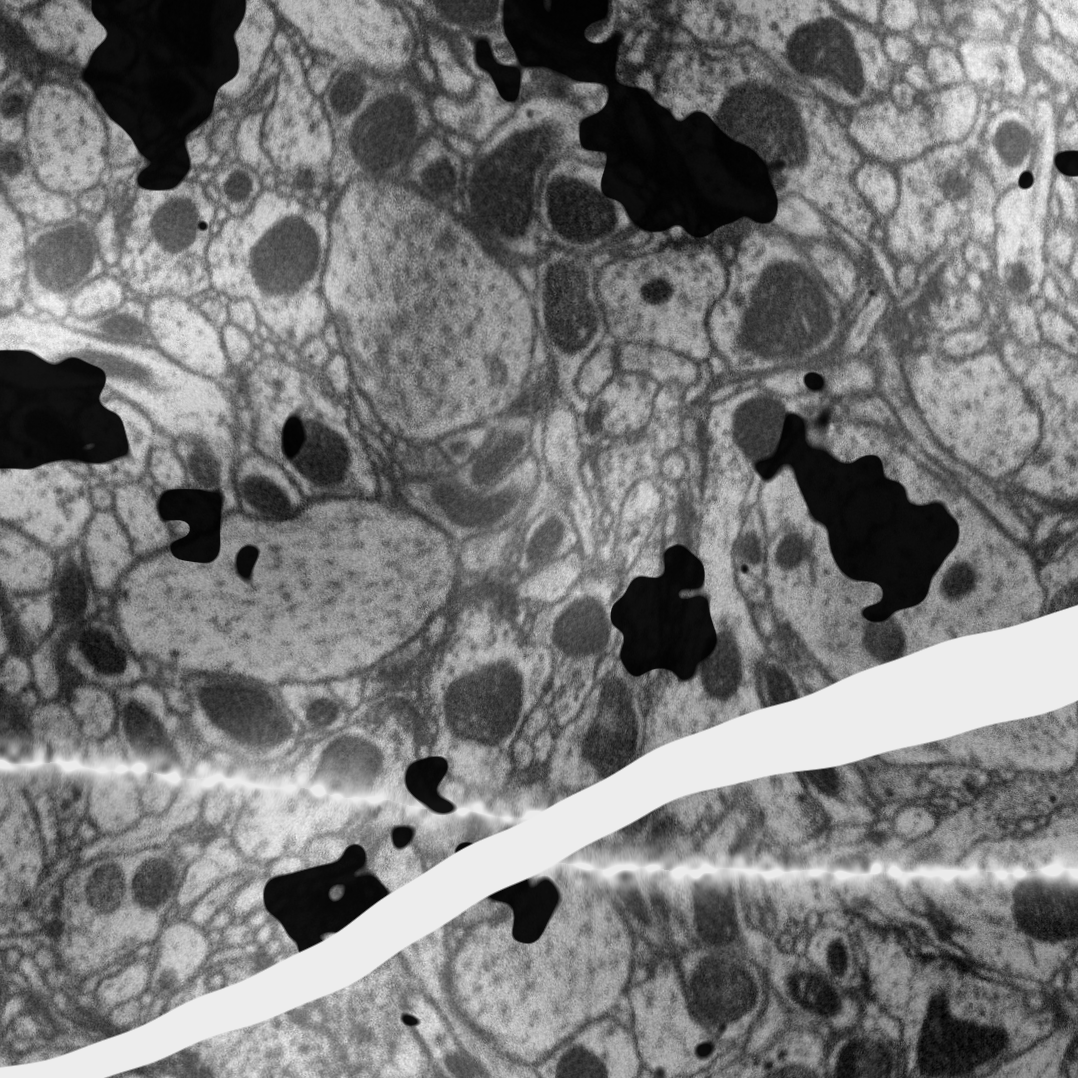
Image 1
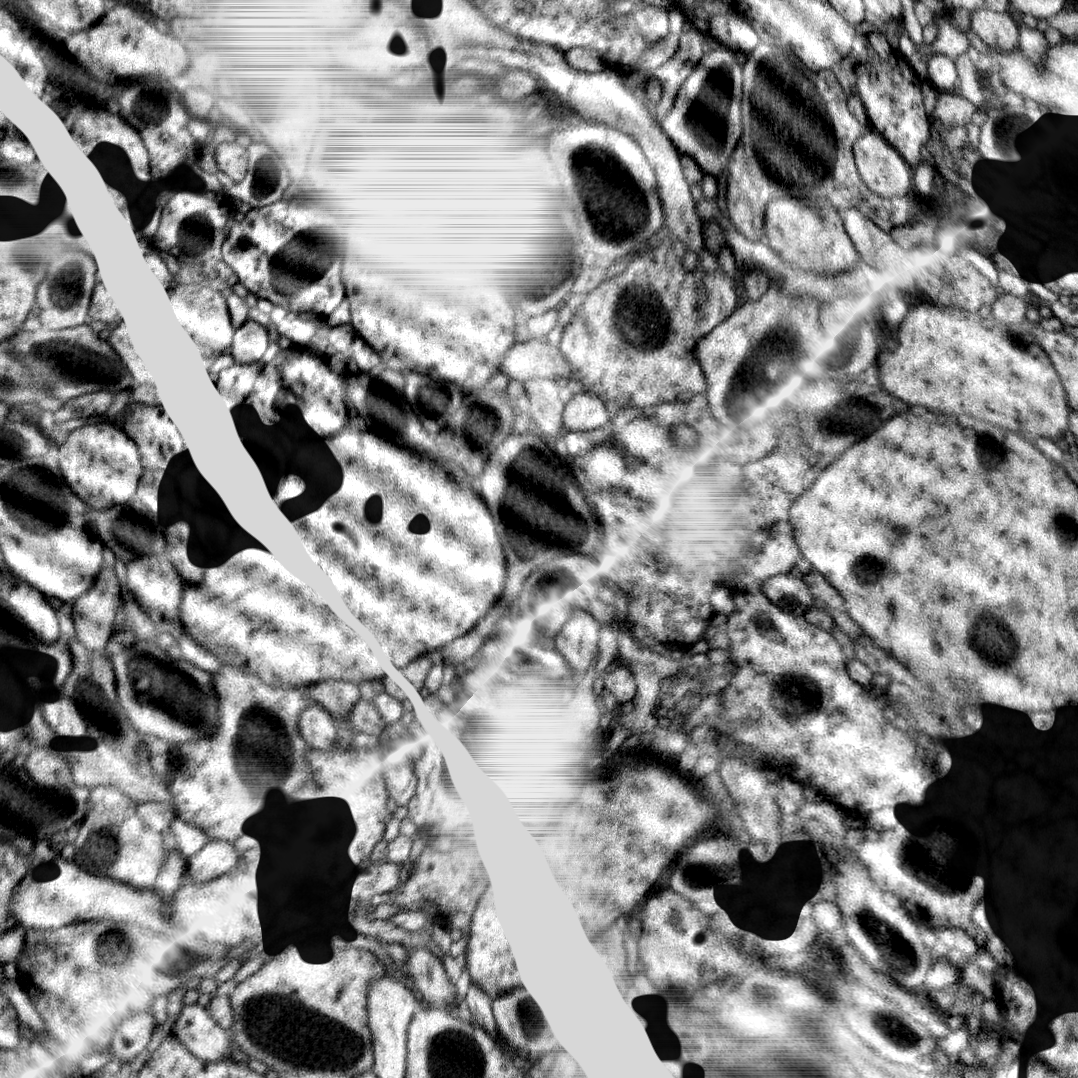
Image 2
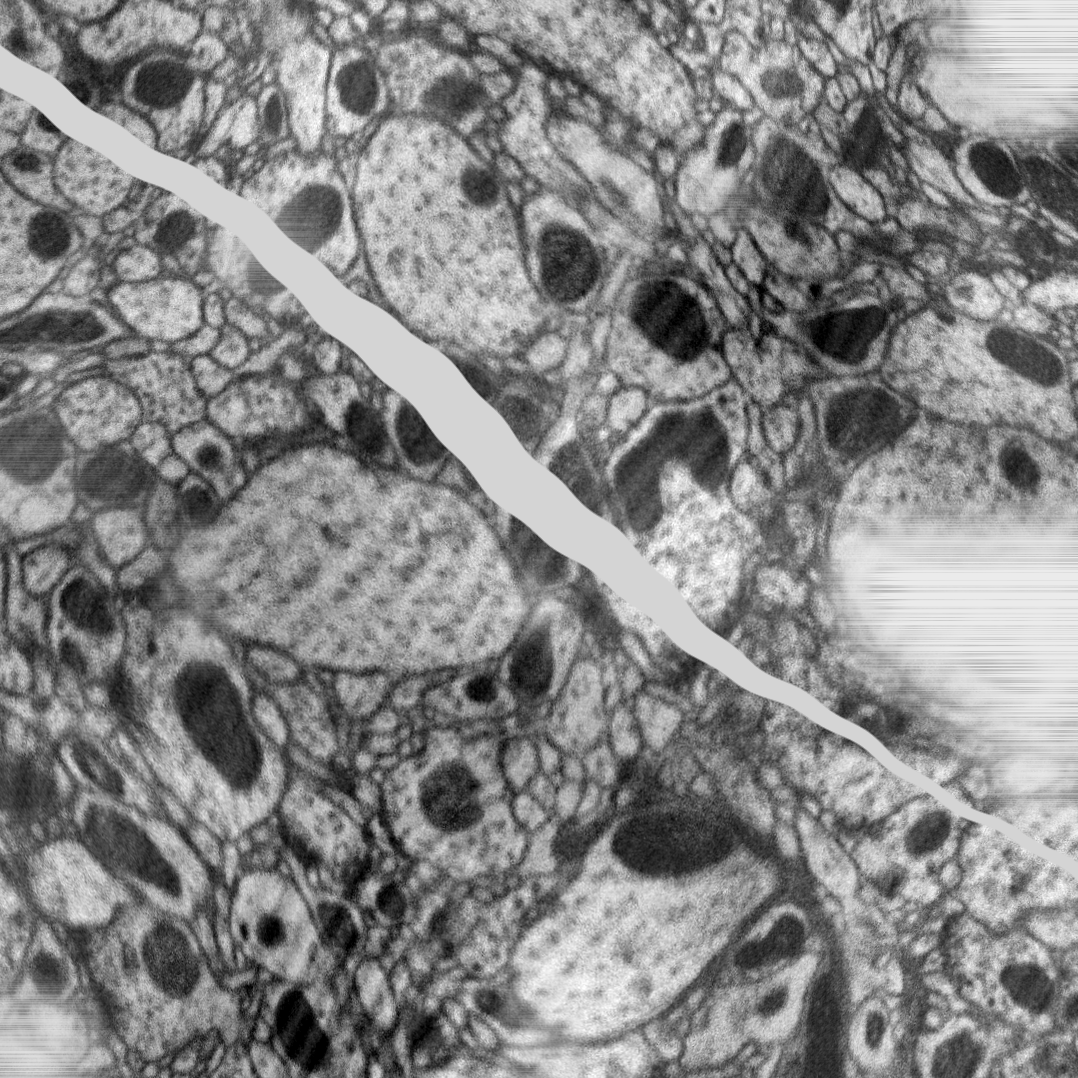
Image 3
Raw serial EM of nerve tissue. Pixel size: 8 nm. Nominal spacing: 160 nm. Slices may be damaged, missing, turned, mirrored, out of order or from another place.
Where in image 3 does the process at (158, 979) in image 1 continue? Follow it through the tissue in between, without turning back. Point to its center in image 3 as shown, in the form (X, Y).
(269, 1069)

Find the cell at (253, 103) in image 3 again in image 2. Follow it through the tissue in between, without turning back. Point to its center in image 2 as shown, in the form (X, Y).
(231, 159)

